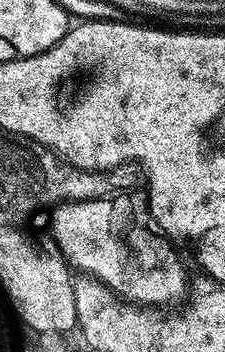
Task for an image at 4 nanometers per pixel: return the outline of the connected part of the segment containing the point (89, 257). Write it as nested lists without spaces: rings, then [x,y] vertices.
[[[113,194],[105,196],[102,200],[87,200],[86,202],[70,202],[61,204],[51,213],[52,216],[52,236],[56,239],[56,248],[77,268],[80,272],[89,272],[93,276],[93,281],[99,282],[109,292],[115,294],[120,300],[127,302],[132,306],[152,306],[148,304],[172,304],[175,300],[180,300],[184,296],[184,264],[180,261],[180,256],[175,252],[173,241],[164,238],[161,239],[155,231],[147,232],[142,225],[136,224],[136,212],[132,209],[133,197],[128,194]]]

